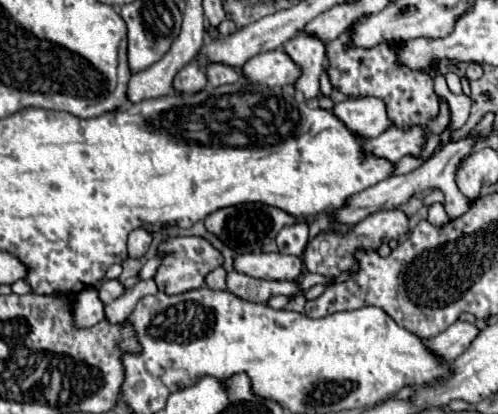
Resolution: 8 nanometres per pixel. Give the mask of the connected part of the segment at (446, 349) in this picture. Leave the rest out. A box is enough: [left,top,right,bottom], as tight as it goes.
[427,320,479,362]

